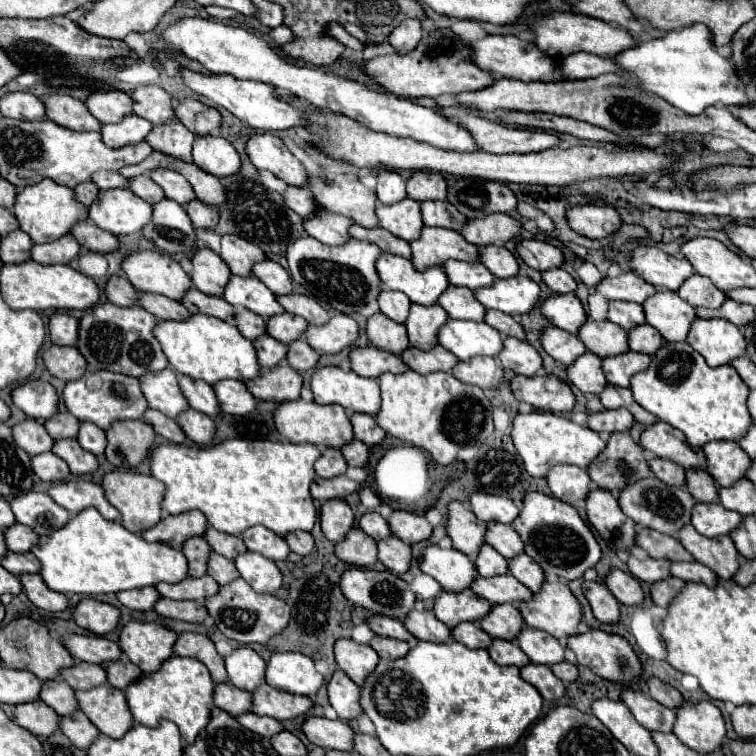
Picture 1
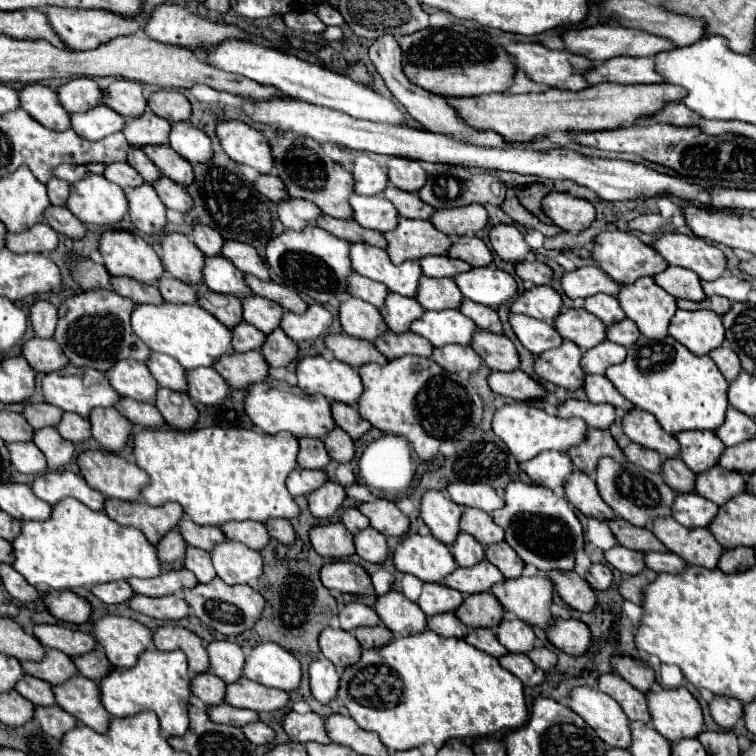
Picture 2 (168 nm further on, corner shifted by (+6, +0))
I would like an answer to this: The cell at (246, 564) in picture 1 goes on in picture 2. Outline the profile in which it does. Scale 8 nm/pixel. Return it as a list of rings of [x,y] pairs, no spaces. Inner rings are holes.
[[[223,542],[213,548],[211,560],[217,576],[227,584],[253,584],[263,574],[263,558],[239,542]]]

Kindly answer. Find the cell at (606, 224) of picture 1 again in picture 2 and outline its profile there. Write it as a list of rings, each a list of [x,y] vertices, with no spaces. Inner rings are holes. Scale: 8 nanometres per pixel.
[[[551,192],[545,196],[543,210],[553,224],[567,232],[583,232],[595,220],[595,206],[591,202],[561,192]]]

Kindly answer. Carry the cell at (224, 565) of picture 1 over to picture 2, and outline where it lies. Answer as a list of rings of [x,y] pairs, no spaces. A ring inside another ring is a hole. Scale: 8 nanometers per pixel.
[[[193,546],[187,548],[185,566],[187,566],[187,570],[191,570],[197,576],[197,580],[201,584],[207,584],[207,582],[211,582],[217,576],[215,570],[213,570],[213,564],[211,564],[209,552],[199,550],[199,548],[193,548]]]

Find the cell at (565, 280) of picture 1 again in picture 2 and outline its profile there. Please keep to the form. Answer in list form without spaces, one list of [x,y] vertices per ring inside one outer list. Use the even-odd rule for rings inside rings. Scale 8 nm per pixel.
[[[527,258],[525,262],[519,262],[515,270],[517,270],[517,276],[527,284],[543,286],[543,284],[551,284],[553,280],[553,270],[547,264],[537,262],[535,258]]]

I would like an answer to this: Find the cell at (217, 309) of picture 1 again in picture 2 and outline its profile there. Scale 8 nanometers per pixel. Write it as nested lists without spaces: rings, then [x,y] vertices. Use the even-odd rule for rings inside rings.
[[[165,274],[165,278],[159,280],[159,290],[161,290],[161,296],[165,298],[165,302],[171,302],[171,304],[197,304],[197,292],[193,286]]]

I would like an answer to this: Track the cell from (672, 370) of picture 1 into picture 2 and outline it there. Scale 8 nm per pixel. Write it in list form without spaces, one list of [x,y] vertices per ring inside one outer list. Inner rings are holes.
[[[641,336],[627,348],[623,364],[607,368],[607,378],[629,402],[651,412],[663,430],[673,436],[691,430],[717,432],[717,428],[725,422],[729,408],[725,390],[729,390],[729,380],[721,374],[721,370],[717,370],[709,356],[691,354],[691,350],[671,336],[655,342]]]

